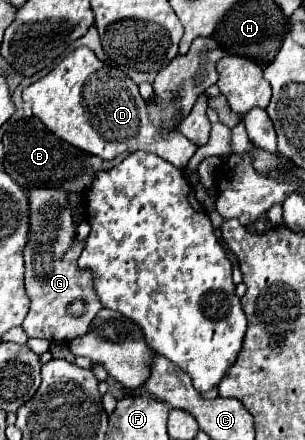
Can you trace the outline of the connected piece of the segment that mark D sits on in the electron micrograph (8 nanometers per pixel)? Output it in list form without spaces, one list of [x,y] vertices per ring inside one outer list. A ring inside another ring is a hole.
[[[89,48],[73,50],[47,76],[27,86],[23,90],[23,100],[31,102],[33,116],[37,116],[55,136],[103,160],[143,150],[165,158],[177,168],[185,168],[197,150],[197,146],[191,144],[181,132],[171,134],[171,138],[159,138],[159,134],[155,134],[155,126],[151,126],[147,118],[145,100],[139,90],[135,94],[135,82],[119,68],[103,64]]]

